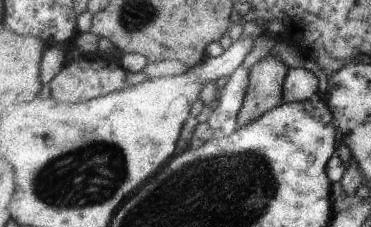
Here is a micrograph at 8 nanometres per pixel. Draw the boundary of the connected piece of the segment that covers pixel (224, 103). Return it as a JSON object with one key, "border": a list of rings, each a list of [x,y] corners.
{"border":[[[239,66],[230,76],[229,83],[217,96],[212,105],[212,112],[207,120],[215,137],[229,136],[239,126],[240,111],[249,87],[250,68],[245,70]]]}

